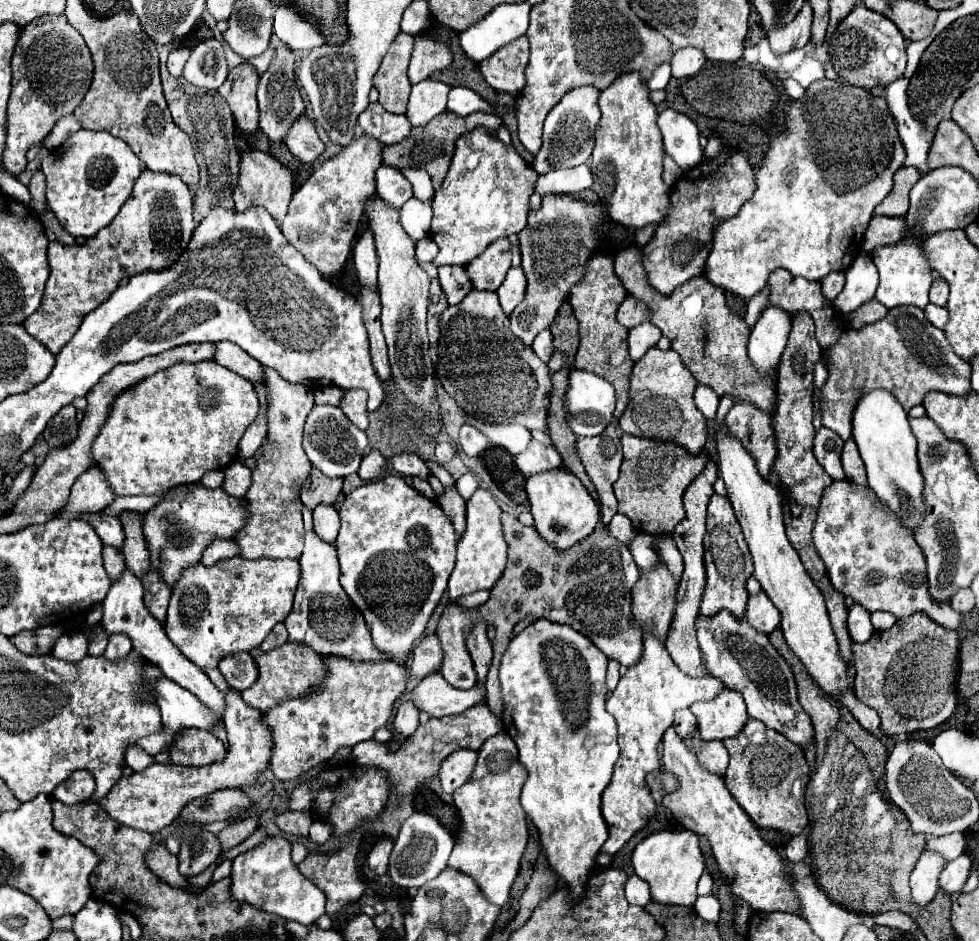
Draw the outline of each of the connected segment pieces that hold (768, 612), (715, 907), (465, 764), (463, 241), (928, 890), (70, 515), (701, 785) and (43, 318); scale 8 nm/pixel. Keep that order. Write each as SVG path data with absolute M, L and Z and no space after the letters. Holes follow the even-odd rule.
M764 591L750 595L746 605L746 621L760 633L770 633L780 627L780 611Z
M714 895L698 897L694 909L696 909L696 913L698 913L702 919L712 921L712 923L718 921L718 915L720 915L720 903L718 903L718 899L716 899Z
M460 749L442 763L438 777L440 777L444 793L454 793L458 787L462 787L470 779L476 759L478 759L476 751Z
M474 129L466 135L462 135L456 141L456 151L452 157L450 171L432 201L434 217L432 217L430 229L434 235L430 235L430 239L436 241L436 245L440 249L432 263L436 267L440 267L440 265L468 265L496 239L508 237L512 233L520 233L526 227L528 199L532 195L530 187L534 185L534 179L538 179L536 171L514 151L512 145L504 145L496 135L488 133L486 129Z
M924 853L918 859L918 863L910 875L912 901L916 905L926 907L934 899L934 895L938 891L938 875L942 873L944 865L946 865L946 861L936 853Z
M90 467L76 479L72 495L58 515L64 519L78 519L84 513L100 513L114 501L114 497L114 491L110 491L110 485L106 483L106 475L102 475L98 467Z
M668 729L662 739L662 767L676 775L678 789L662 799L678 823L698 835L706 835L712 853L728 879L734 895L744 899L756 911L788 911L798 913L794 903L794 887L784 875L784 859L760 837L758 829L746 815L746 811L732 799L724 785L724 779L710 775L698 767L696 755L684 745L674 729Z
M144 169L140 177L134 183L130 199L122 205L120 213L114 217L114 221L98 231L96 237L90 237L84 245L62 245L58 241L52 241L48 245L48 259L50 259L50 279L46 283L46 295L42 299L42 307L26 319L24 327L26 331L36 337L42 345L46 345L54 355L60 353L60 349L72 339L72 335L78 331L82 319L98 305L102 305L112 291L120 285L120 281L128 273L144 273L144 271L162 271L172 267L178 257L184 253L184 249L190 243L190 237L196 229L196 223L192 219L192 191L190 187L178 177L168 173L154 173ZM158 203L158 229L156 223L152 223L154 209Z

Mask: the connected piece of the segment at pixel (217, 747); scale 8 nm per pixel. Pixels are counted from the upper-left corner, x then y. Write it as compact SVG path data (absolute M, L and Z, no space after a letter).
M184 729L170 747L172 765L212 765L220 763L226 757L224 743L208 731L202 729Z

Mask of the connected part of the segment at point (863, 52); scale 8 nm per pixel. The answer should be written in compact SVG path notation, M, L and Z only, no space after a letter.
M858 5L840 25L834 35L830 35L830 61L842 81L862 87L886 87L900 79L906 69L906 41L900 29L880 13Z

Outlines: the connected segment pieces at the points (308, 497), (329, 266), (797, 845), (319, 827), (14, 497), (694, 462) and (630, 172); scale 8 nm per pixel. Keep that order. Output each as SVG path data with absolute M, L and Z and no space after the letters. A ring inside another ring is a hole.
M312 469L306 487L302 487L302 503L312 511L320 503L334 505L342 491L342 479L330 479L322 475L322 471Z
M368 135L356 137L342 155L328 159L310 175L310 179L292 195L288 215L280 225L286 241L314 263L324 279L336 277L350 255L358 223L364 213L364 203L376 193L374 173L382 165L382 147Z
M806 833L794 835L794 837L790 839L790 843L786 845L784 853L786 853L786 859L788 859L788 861L794 861L794 863L802 861L802 859L804 859L804 857L808 855L808 845L806 845Z
M315 820L309 829L308 838L314 843L324 843L330 835L332 835L332 827L330 827L330 823Z
M24 467L20 471L20 475L14 479L14 483L12 483L12 487L10 487L8 495L6 495L6 499L10 501L10 507L14 507L14 503L18 501L18 495L22 495L28 489L28 485L32 481L32 475L34 475L34 467Z
M626 433L622 435L622 447L624 463L620 467L620 479L614 483L618 513L626 515L638 533L672 535L674 527L686 515L682 495L686 487L704 471L708 463L708 453L702 451L698 455L692 455L684 447L678 447L676 443L660 443L654 439L634 437ZM668 459L670 465L666 463Z
M622 75L618 83L612 83L606 91L600 93L600 109L602 119L598 123L596 131L596 147L592 153L592 191L602 199L602 203L608 207L608 217L614 223L620 223L624 227L642 229L646 225L662 225L668 209L670 209L670 187L662 181L662 137L656 125L658 111L654 103L648 99L650 91L642 83L640 75Z

